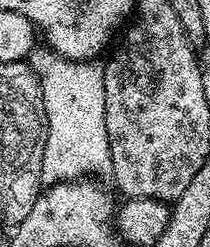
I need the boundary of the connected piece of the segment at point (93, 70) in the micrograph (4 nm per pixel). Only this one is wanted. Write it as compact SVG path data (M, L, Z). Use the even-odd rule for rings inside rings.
M37 48L26 59L38 76L44 101L46 137L40 181L45 187L83 174L111 175L112 157L104 111L104 72L92 62L71 62L52 50Z

